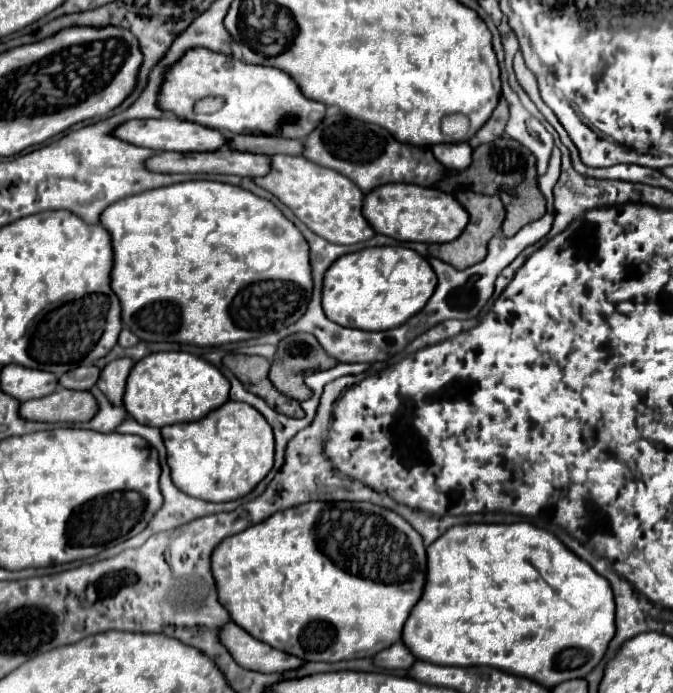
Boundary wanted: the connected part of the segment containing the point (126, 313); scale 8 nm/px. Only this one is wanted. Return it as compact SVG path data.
M191 180L181 184L171 184L157 190L147 190L135 196L129 196L121 202L111 204L101 214L103 228L111 234L111 246L113 246L113 270L111 270L111 288L117 294L123 310L123 324L137 334L141 340L147 342L179 342L179 344L193 344L193 346L221 346L221 344L233 344L243 342L251 338L259 338L271 332L277 332L281 328L291 326L305 314L309 306L309 298L313 294L313 278L311 278L311 266L309 266L309 244L303 238L303 234L295 228L293 222L289 222L269 200L255 196L249 190L243 190L239 186L223 184L223 182L211 182L211 180Z

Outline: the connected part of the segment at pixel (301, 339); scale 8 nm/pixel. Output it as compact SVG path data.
M299 332L299 334L291 334L287 336L285 340L279 342L277 346L277 354L275 354L275 360L271 364L271 370L269 370L269 380L275 384L275 388L293 398L293 400L305 400L309 398L313 392L309 390L309 386L305 386L305 378L311 374L311 372L317 372L317 370L329 370L333 366L337 366L339 362L331 356L325 354L325 350L317 344L317 338L313 334L305 334L305 332Z

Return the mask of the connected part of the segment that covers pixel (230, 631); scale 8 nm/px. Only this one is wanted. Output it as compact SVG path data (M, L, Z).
M229 622L227 626L223 626L221 642L225 646L229 646L229 652L233 654L235 662L245 666L247 670L255 670L255 672L263 672L263 674L275 674L275 672L285 674L285 672L297 670L305 664L297 656L275 650L269 644L255 640L251 634L247 634L235 622Z

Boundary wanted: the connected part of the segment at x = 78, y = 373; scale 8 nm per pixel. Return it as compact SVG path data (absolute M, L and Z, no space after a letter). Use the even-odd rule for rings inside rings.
M77 366L65 376L59 378L59 384L69 390L89 390L99 380L99 368L97 366Z

